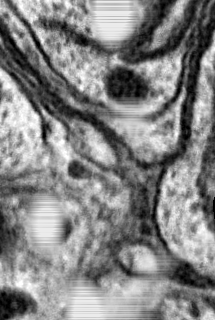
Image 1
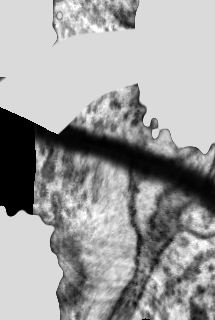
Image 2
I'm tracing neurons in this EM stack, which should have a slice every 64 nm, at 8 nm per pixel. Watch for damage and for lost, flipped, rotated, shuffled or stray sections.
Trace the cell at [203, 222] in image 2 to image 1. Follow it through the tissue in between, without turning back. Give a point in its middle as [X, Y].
[136, 257]

